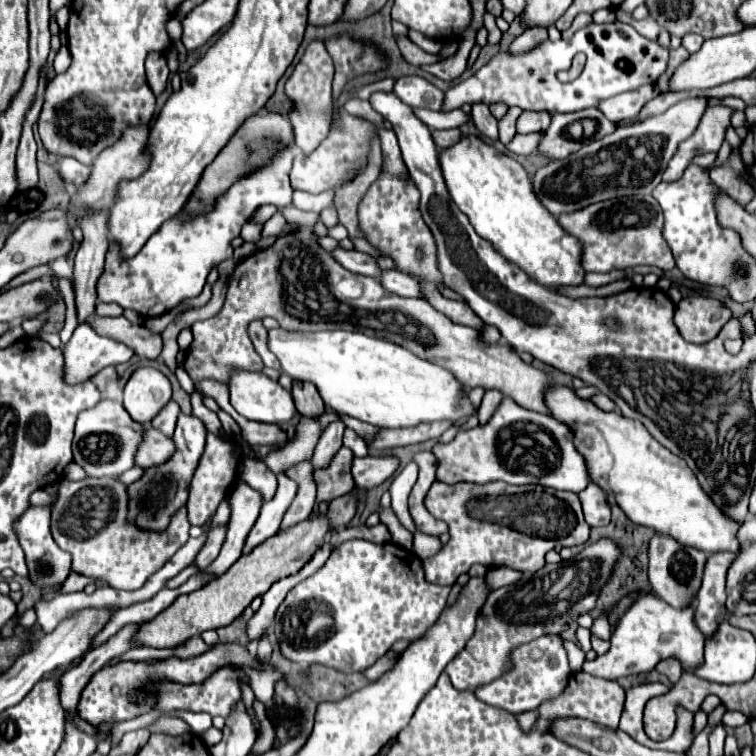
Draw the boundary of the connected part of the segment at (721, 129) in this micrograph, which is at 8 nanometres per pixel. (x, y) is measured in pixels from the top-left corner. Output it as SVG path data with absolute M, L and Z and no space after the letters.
M715 104L709 106L697 126L697 130L679 144L675 156L671 158L663 180L671 182L677 180L679 176L683 176L683 170L691 164L691 160L697 154L707 154L707 152L717 152L725 140L725 132L731 126L731 116L733 116L733 108L723 106L723 104Z

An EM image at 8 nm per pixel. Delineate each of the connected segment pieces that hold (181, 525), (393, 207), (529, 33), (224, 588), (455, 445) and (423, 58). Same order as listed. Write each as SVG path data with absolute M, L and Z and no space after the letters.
M83 478L83 480L77 480L77 482L63 480L63 482L59 484L59 496L57 496L57 500L55 500L53 508L51 508L51 534L53 534L53 538L55 538L55 542L57 542L57 546L59 546L61 550L67 550L67 552L73 556L73 570L75 570L77 574L83 574L83 576L89 576L89 578L103 578L105 582L109 582L109 586L119 588L119 590L139 590L139 588L147 582L147 578L149 578L151 574L155 574L157 570L161 570L161 568L165 566L165 562L189 540L189 526L191 526L191 524L189 524L189 520L187 520L187 508L185 508L185 506L181 506L181 508L171 516L171 522L169 522L169 526L167 526L163 532L141 530L139 526L135 526L133 520L127 518L127 514L129 514L129 496L127 496L127 486L125 486L123 482L119 482L119 480L115 480L115 478Z
M383 126L379 128L379 140L381 140L381 150L383 150L383 166L379 178L369 186L365 196L359 202L357 214L359 214L359 228L365 236L365 240L379 250L383 256L389 256L395 262L395 268L417 278L419 284L423 286L423 300L427 300L435 310L451 318L453 322L471 326L479 330L483 322L479 316L463 302L455 302L445 298L439 292L439 284L443 282L443 276L437 266L437 246L431 230L421 218L419 212L419 190L415 182L409 178L407 168L401 158L401 150L395 138L393 130L385 130Z
M533 28L533 30L525 30L519 38L513 40L513 44L509 46L509 52L511 56L521 56L523 52L531 52L533 46L539 46L543 40L547 40L547 30L539 30L539 28Z
M355 488L353 492L331 500L325 514L319 514L313 520L307 518L287 530L279 530L271 540L259 544L251 554L241 556L239 562L235 562L231 570L227 570L223 576L211 580L209 584L205 584L203 588L191 594L179 596L167 610L163 610L151 622L143 624L135 638L143 642L143 646L151 646L151 648L175 648L177 644L185 642L195 634L229 626L251 604L255 596L265 594L269 586L273 586L281 578L295 574L295 570L301 570L301 566L309 562L313 554L323 546L329 526L343 528L353 520L359 504L359 494L367 494L367 490Z
M503 398L487 424L461 430L449 444L435 444L431 452L437 458L437 480L445 484L503 480L507 484L541 484L575 494L589 484L583 456L571 444L571 430L549 414L527 410L511 398Z
M397 38L397 44L399 44L399 50L401 50L401 56L413 66L437 62L437 56L423 52L423 50L421 50L419 46L415 46L409 38Z

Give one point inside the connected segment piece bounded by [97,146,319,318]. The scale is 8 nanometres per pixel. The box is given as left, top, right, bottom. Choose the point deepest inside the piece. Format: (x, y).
(174, 264)

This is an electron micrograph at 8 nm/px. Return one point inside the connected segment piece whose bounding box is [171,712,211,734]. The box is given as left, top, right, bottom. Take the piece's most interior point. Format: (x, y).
(199, 723)

